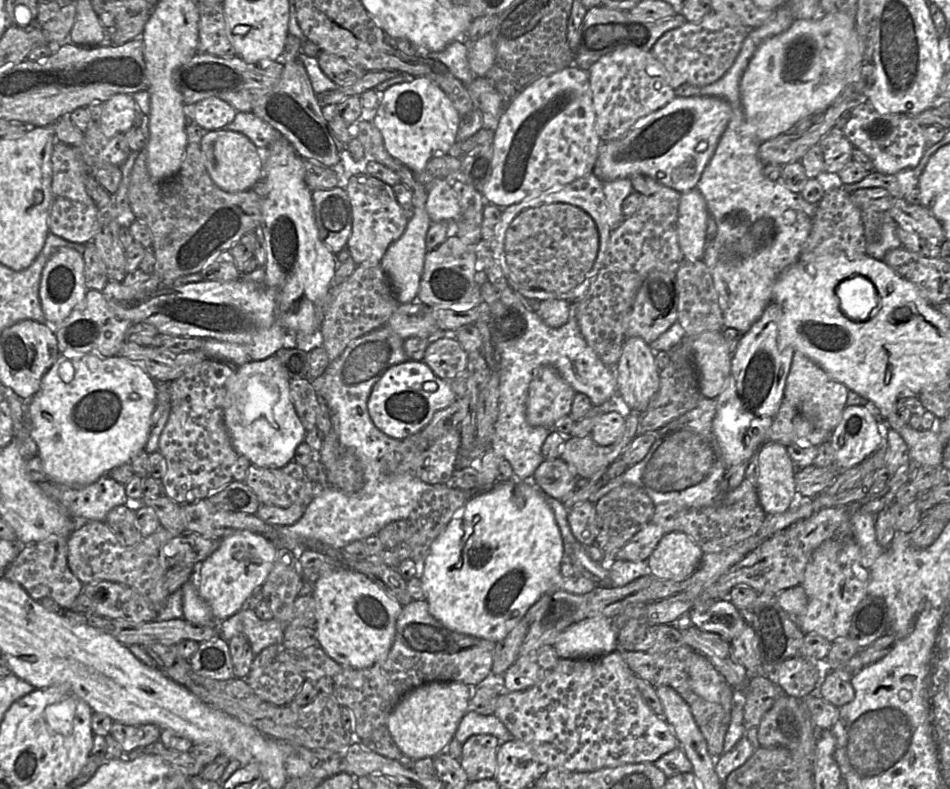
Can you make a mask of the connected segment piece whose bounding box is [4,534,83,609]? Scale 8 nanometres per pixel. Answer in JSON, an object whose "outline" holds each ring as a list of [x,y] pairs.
{"outline":[[[52,534],[42,541],[26,545],[6,569],[5,579],[18,583],[37,602],[52,598],[62,609],[71,609],[82,591],[83,583],[69,568],[68,538]]]}

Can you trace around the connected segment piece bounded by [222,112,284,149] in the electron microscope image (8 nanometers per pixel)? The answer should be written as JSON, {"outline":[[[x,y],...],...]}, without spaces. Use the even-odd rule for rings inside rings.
{"outline":[[[237,112],[234,121],[222,129],[242,133],[258,149],[267,149],[272,143],[284,137],[279,131],[252,112]]]}

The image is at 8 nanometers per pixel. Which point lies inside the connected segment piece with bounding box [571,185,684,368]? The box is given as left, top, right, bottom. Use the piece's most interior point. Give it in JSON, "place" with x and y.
{"place":[648,240]}

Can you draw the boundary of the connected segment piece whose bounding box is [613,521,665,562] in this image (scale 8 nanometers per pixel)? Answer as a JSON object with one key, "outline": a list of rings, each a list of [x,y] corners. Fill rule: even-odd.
{"outline":[[[650,521],[613,555],[613,560],[647,561],[664,534],[660,526]]]}

